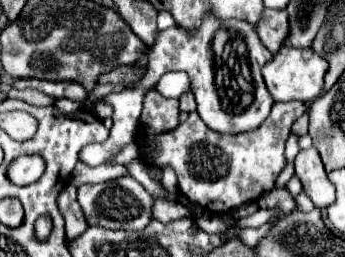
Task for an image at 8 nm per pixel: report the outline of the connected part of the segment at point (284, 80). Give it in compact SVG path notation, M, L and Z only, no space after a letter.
M281 47L279 53L275 53L273 59L263 67L263 79L275 103L285 103L295 99L303 103L311 103L313 99L319 97L323 89L325 71L327 71L327 61L323 61L323 57L319 57L313 49Z

